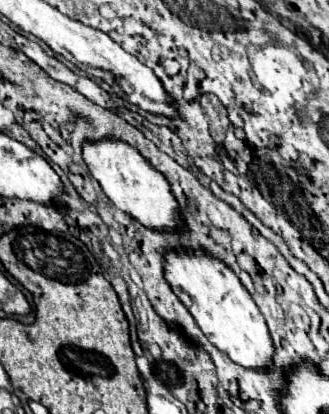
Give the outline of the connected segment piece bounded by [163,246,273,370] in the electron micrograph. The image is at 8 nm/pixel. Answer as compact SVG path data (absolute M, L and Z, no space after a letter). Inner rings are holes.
M167 246L163 258L163 272L171 290L195 318L197 326L211 340L211 344L215 344L239 366L257 370L265 368L273 354L271 336L263 314L237 274L227 264L223 264L223 260L207 256L203 248L193 250L185 246Z

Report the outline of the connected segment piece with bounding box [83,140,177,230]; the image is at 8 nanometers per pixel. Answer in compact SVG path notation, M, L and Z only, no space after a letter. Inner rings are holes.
M103 140L83 146L83 158L91 176L101 184L105 196L123 212L131 214L143 226L153 230L171 230L177 226L177 202L169 190L169 182L129 144L117 140Z

